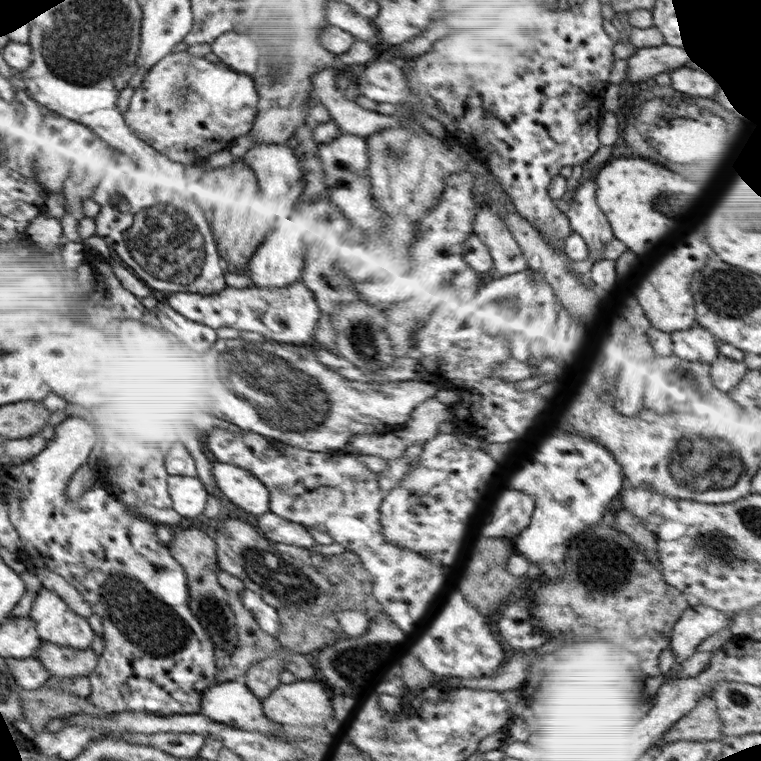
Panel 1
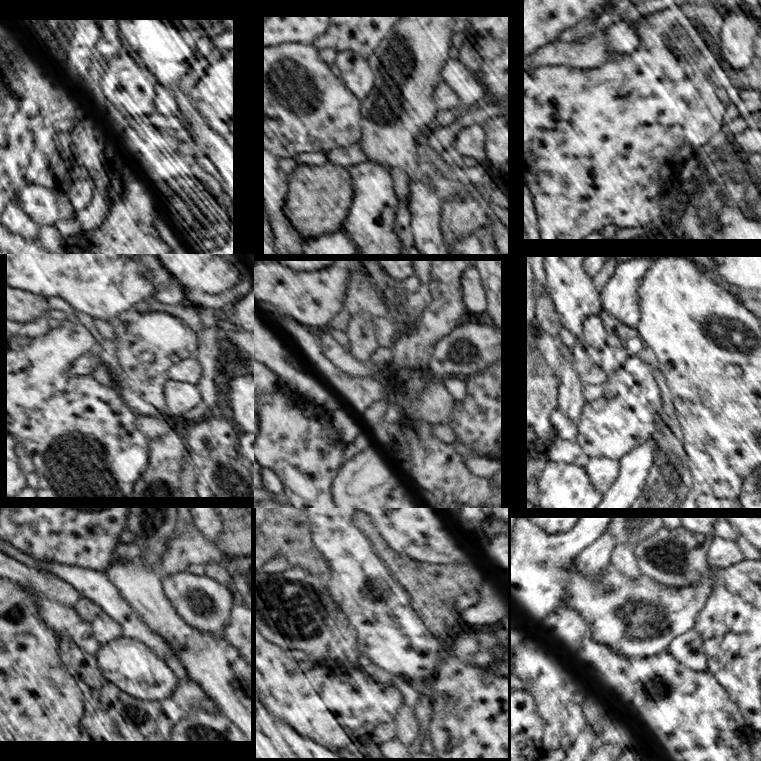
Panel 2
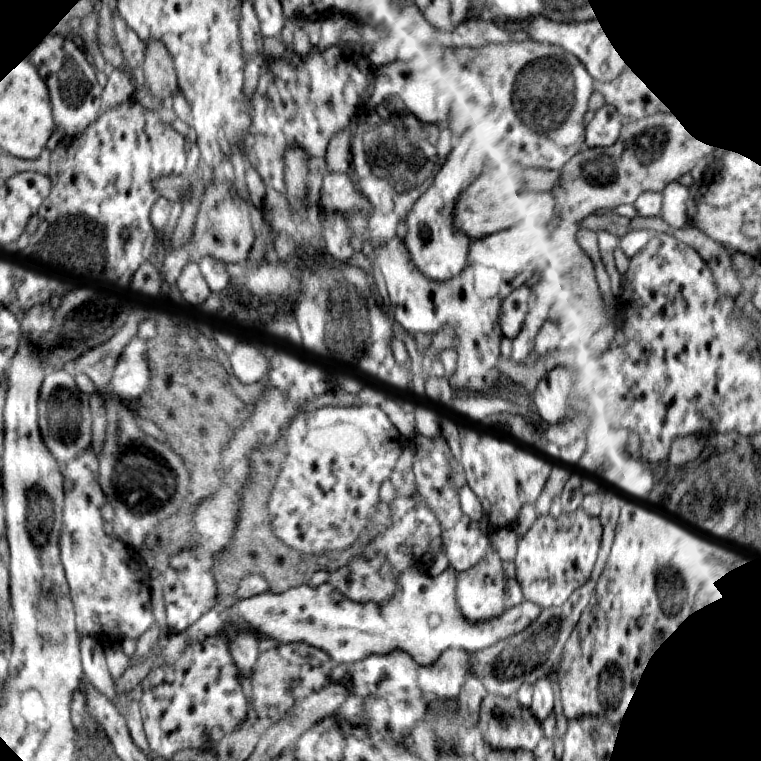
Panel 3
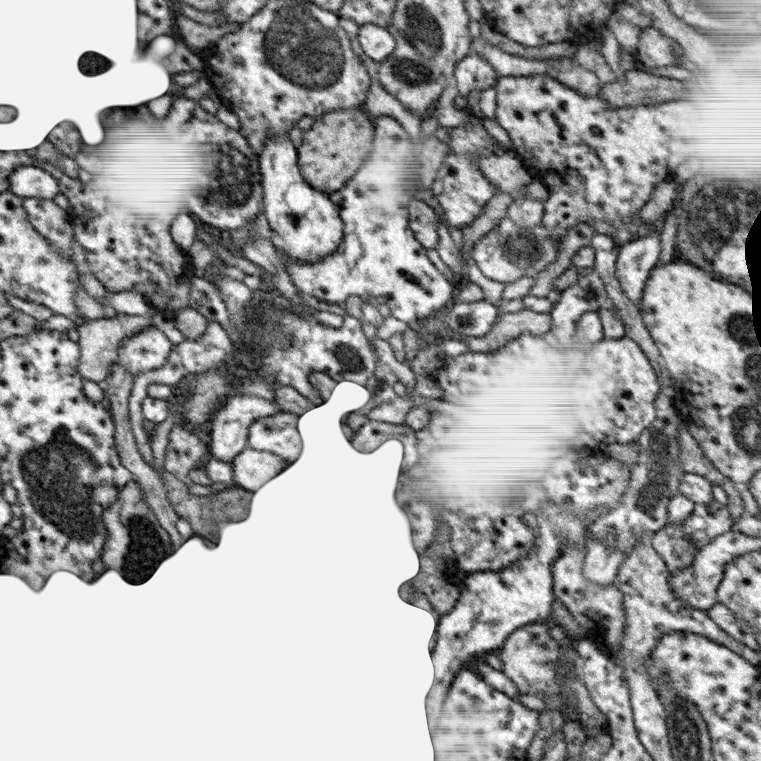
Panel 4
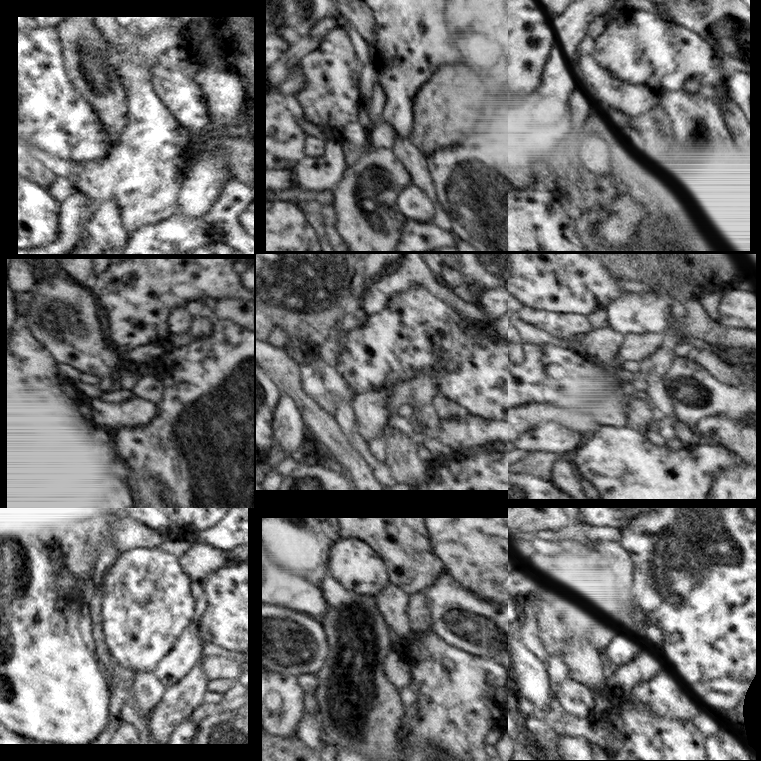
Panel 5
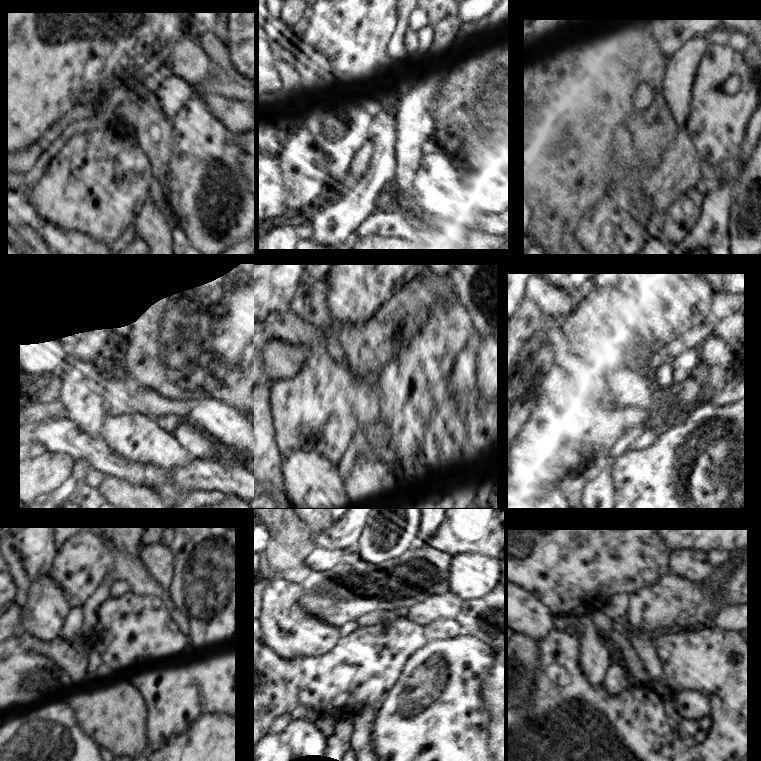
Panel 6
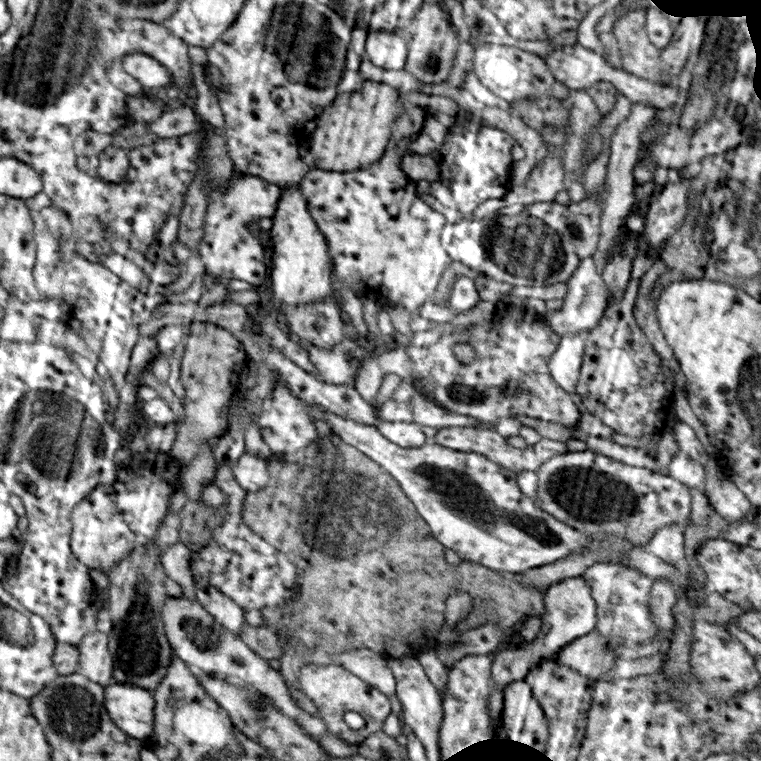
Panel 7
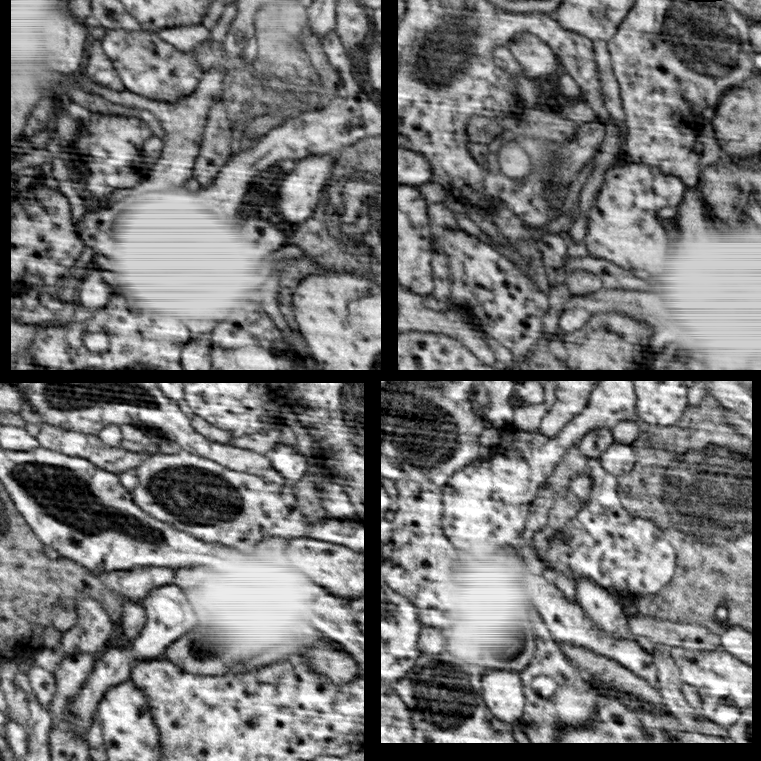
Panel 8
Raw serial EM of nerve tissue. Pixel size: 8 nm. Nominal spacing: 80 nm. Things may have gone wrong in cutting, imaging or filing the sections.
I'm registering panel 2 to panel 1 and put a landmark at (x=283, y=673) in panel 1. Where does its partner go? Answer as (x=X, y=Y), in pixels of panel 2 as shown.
(x=194, y=566)

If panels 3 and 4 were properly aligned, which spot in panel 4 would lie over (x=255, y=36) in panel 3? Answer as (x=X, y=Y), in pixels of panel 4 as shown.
(x=50, y=209)

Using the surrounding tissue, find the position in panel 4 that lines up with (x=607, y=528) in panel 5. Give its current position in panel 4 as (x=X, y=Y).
(x=138, y=491)

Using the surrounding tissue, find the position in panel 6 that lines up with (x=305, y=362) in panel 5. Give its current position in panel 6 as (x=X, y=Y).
(x=110, y=364)

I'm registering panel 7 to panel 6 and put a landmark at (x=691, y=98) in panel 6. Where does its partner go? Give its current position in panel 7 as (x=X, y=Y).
(x=346, y=675)

